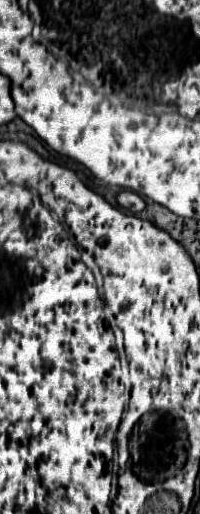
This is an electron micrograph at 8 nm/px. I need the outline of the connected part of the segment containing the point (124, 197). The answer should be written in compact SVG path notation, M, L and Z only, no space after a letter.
M124 190L124 192L120 192L118 194L118 204L122 206L122 208L126 208L126 210L130 210L132 214L138 214L138 212L142 212L144 210L144 200L142 200L142 196L138 196L136 192L130 192L130 190Z

